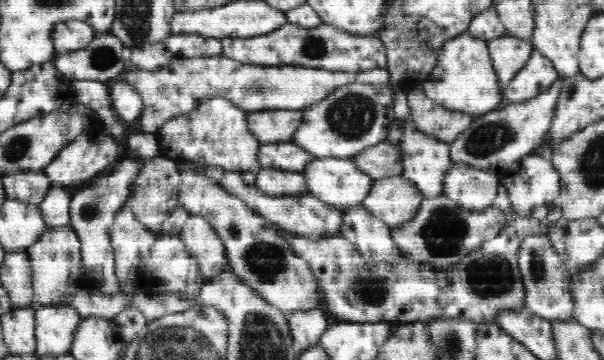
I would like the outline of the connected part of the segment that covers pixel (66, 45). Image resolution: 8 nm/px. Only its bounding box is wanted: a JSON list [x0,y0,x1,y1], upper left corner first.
[52,22,96,54]

